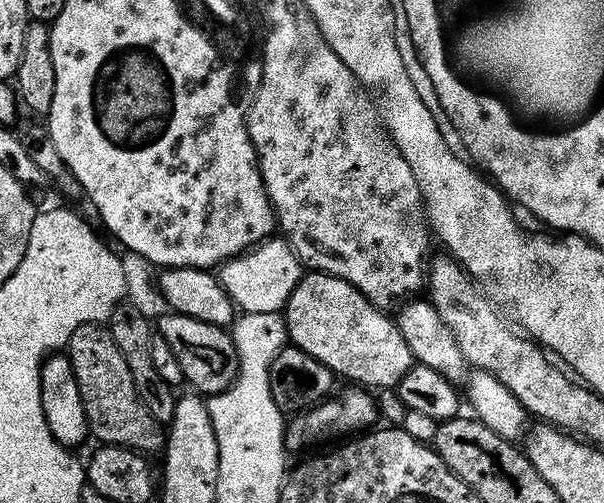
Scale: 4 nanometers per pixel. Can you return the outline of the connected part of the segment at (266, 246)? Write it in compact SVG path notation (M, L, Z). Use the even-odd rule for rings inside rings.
M268 238L254 248L248 248L232 260L226 260L217 272L219 283L230 296L232 305L243 312L279 312L304 274L304 265L282 238Z

